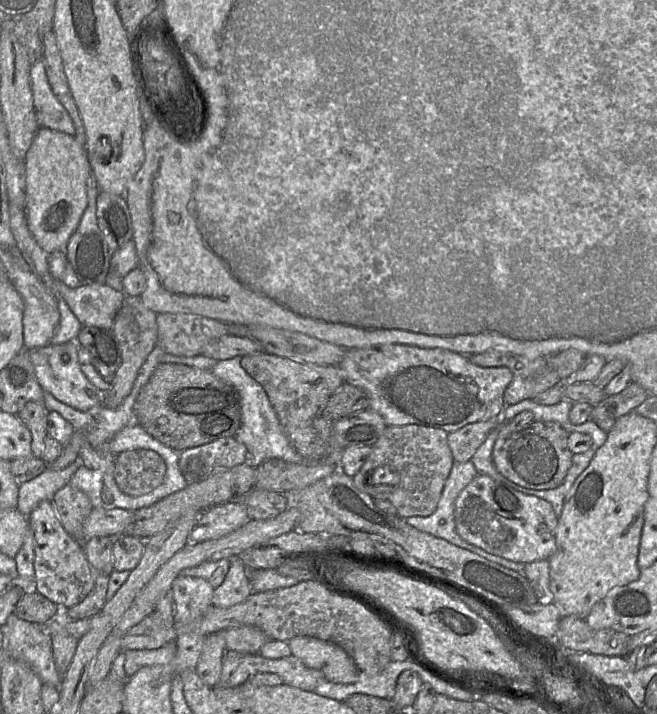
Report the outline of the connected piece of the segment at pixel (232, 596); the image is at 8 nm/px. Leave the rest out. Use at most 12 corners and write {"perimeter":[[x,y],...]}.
{"perimeter":[[230,558],[212,605],[228,608],[252,594],[247,567]]}

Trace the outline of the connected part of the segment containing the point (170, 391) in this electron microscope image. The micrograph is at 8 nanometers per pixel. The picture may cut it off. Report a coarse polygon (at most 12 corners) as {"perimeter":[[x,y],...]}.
{"perimeter":[[160,363],[134,422],[177,452],[234,437],[240,398],[202,370]]}

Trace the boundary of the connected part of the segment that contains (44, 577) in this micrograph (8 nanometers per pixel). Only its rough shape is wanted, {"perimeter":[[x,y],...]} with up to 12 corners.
{"perimeter":[[49,500],[26,517],[34,591],[61,608],[92,591],[84,543]]}

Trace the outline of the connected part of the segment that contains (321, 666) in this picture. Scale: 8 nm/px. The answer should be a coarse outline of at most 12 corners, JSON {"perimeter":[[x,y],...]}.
{"perimeter":[[295,637],[292,656],[327,681],[352,684],[359,670],[338,645]]}

